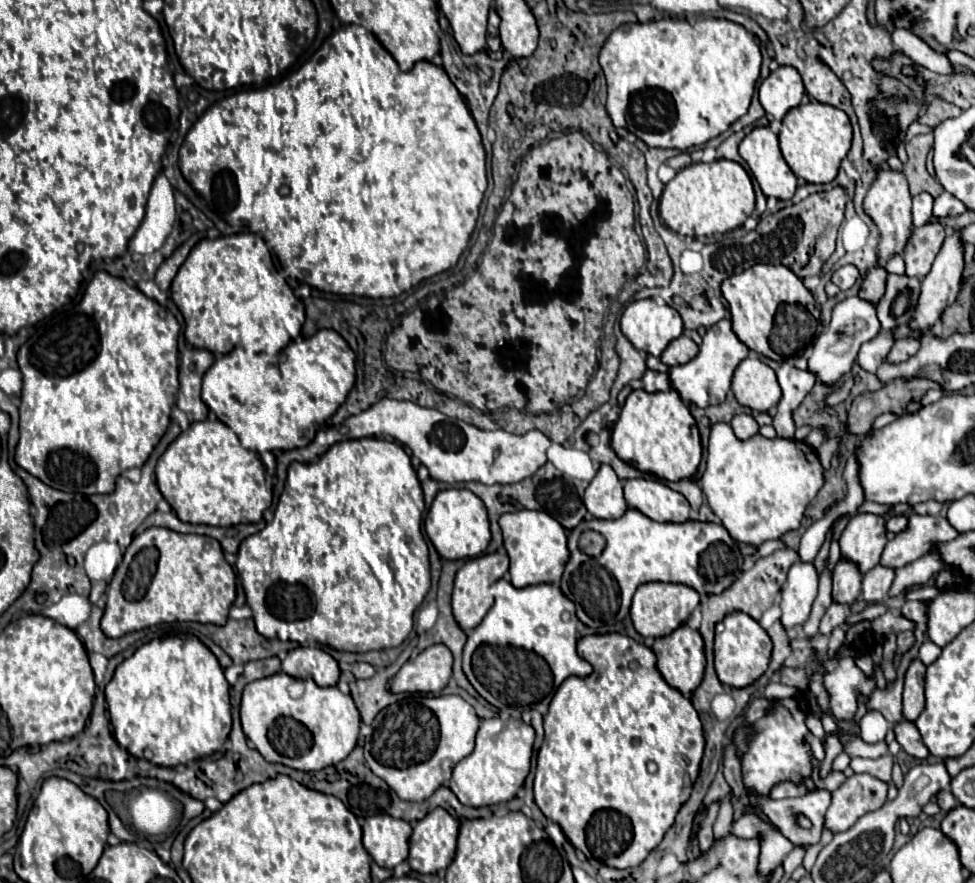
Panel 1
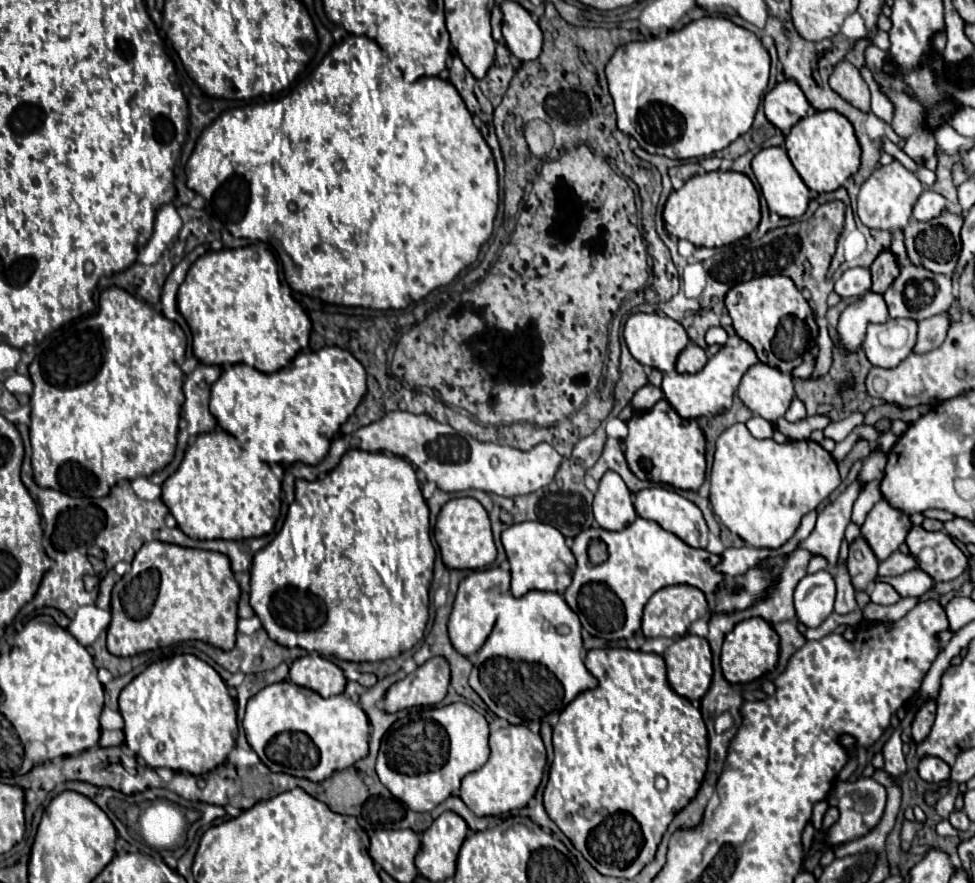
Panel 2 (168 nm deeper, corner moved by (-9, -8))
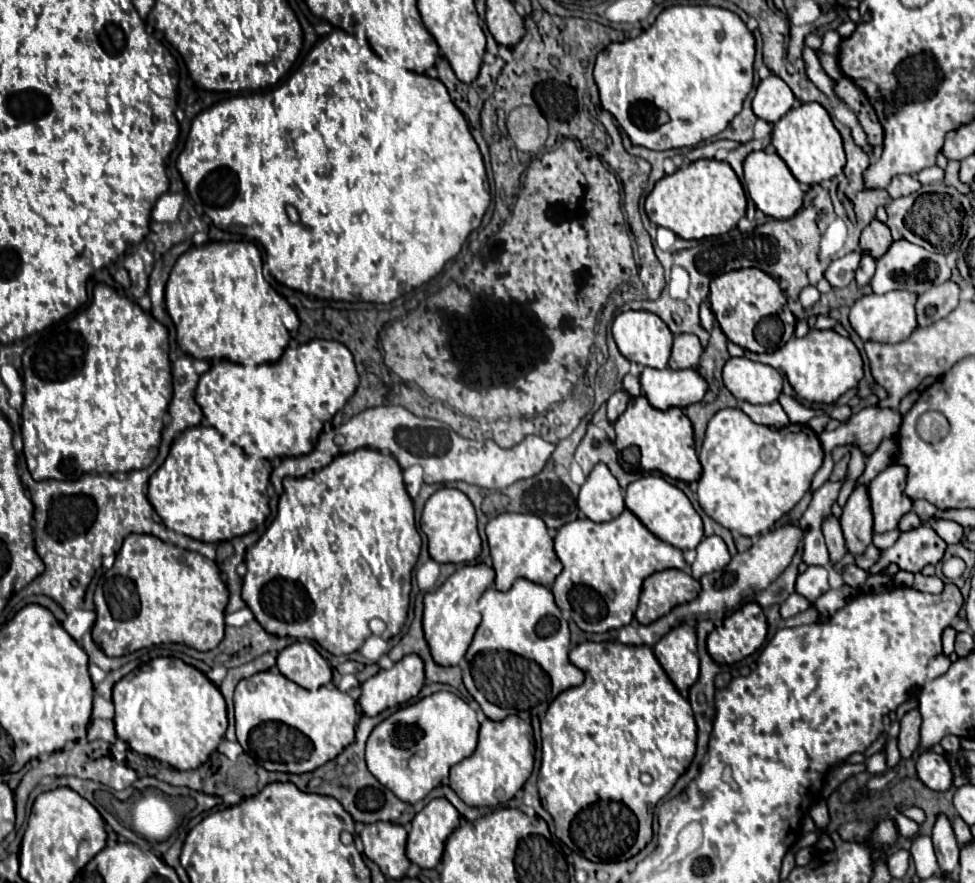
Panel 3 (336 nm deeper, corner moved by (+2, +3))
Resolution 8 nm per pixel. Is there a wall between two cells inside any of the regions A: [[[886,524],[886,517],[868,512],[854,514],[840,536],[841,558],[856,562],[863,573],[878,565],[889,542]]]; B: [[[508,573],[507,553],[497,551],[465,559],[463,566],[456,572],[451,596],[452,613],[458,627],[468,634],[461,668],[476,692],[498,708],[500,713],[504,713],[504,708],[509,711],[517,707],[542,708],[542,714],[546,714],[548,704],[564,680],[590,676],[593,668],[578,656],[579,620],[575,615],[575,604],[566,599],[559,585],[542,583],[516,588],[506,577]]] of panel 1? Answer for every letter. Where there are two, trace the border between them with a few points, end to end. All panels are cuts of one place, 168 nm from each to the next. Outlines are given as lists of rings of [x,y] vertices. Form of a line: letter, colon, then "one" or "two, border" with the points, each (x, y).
A: one
B: two, border (505, 577), (501, 577), (490, 586), (489, 590), (493, 601), (481, 620), (468, 634)

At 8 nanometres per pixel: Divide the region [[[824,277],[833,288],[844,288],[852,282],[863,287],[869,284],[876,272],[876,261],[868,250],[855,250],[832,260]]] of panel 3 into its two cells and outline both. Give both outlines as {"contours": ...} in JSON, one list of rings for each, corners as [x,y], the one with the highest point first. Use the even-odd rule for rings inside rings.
{"contours":[[[[859,249],[858,252],[861,254],[861,259],[854,281],[857,282],[858,286],[863,287],[871,282],[872,276],[876,272],[876,261],[868,250]]],[[[857,250],[839,259],[832,260],[824,277],[833,288],[844,288],[855,280],[860,265],[861,254]]]]}

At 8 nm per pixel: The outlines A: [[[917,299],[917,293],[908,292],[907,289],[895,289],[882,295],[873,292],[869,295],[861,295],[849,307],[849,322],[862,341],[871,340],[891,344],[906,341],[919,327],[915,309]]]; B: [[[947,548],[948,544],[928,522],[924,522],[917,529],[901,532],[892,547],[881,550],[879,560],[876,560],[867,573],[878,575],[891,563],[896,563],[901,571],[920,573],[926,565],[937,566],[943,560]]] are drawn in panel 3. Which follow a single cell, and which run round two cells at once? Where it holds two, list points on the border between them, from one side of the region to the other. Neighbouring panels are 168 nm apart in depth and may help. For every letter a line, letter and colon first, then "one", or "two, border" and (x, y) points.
A: one
B: one

